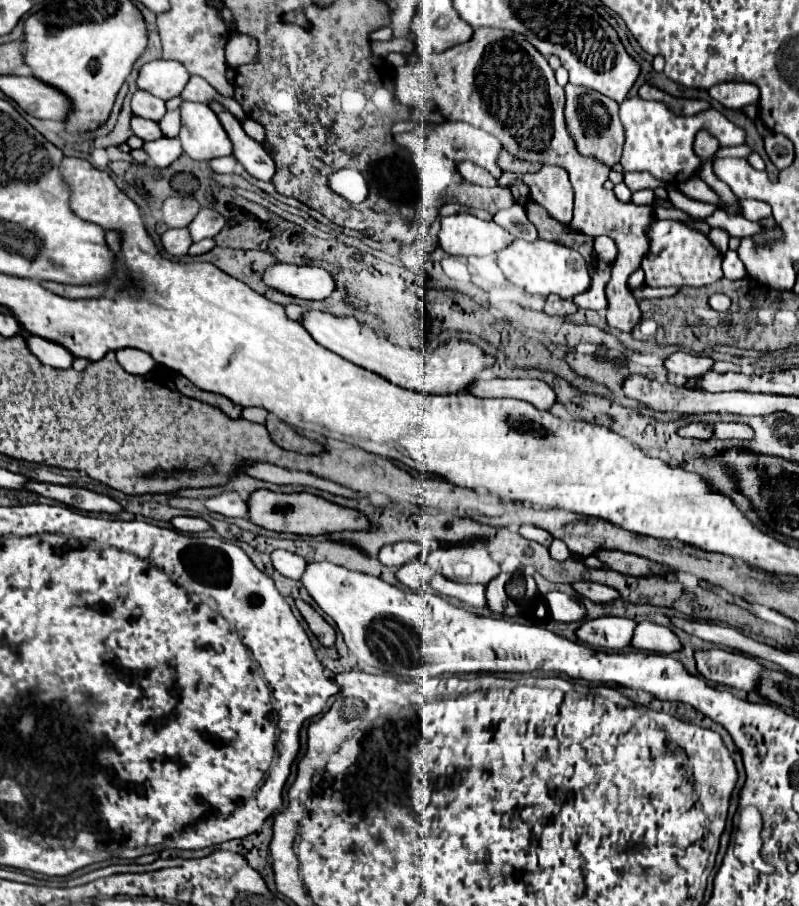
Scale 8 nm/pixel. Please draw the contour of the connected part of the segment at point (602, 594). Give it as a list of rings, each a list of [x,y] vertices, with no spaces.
[[[575,582],[571,584],[579,594],[583,594],[585,598],[593,600],[593,602],[601,602],[601,604],[607,604],[607,602],[613,602],[619,598],[619,592],[615,592],[615,588],[611,586],[605,586],[605,584],[595,584],[595,582]]]

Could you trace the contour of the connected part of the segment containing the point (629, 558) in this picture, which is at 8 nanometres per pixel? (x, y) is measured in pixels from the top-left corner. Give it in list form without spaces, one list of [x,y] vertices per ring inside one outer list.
[[[597,550],[593,552],[595,558],[599,558],[603,564],[607,564],[611,570],[621,572],[621,574],[629,574],[629,576],[647,576],[653,574],[653,564],[647,562],[641,556],[635,554],[627,554],[627,552],[619,552],[619,550]]]

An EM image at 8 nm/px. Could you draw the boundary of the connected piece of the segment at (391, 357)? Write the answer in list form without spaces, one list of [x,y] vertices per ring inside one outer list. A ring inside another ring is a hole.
[[[307,310],[301,316],[303,328],[317,340],[323,348],[363,366],[371,372],[385,376],[401,388],[411,388],[425,394],[459,394],[465,392],[477,378],[479,372],[491,368],[495,358],[485,354],[477,344],[461,338],[451,338],[439,344],[433,352],[423,352],[407,346],[393,344],[389,338],[379,336],[373,328],[367,328],[355,316],[335,316],[321,310]]]

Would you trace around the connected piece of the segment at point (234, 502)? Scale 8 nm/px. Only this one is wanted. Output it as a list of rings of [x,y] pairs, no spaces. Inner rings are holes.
[[[225,492],[203,502],[211,512],[229,516],[229,518],[247,518],[247,500],[243,500],[237,492]]]

